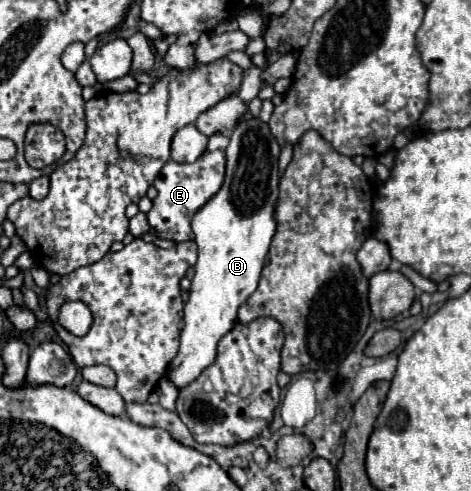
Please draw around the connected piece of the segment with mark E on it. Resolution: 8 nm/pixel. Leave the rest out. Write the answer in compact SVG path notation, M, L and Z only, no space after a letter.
M216 133L210 137L208 147L204 151L204 155L200 159L196 159L196 163L176 163L176 161L168 161L162 171L158 173L154 187L158 189L158 197L154 199L154 207L146 213L148 215L148 223L152 229L158 231L160 237L164 239L172 239L176 243L180 241L192 241L194 233L190 229L192 217L196 215L196 211L200 211L222 187L224 181L224 167L226 167L226 147L228 147L228 135Z

